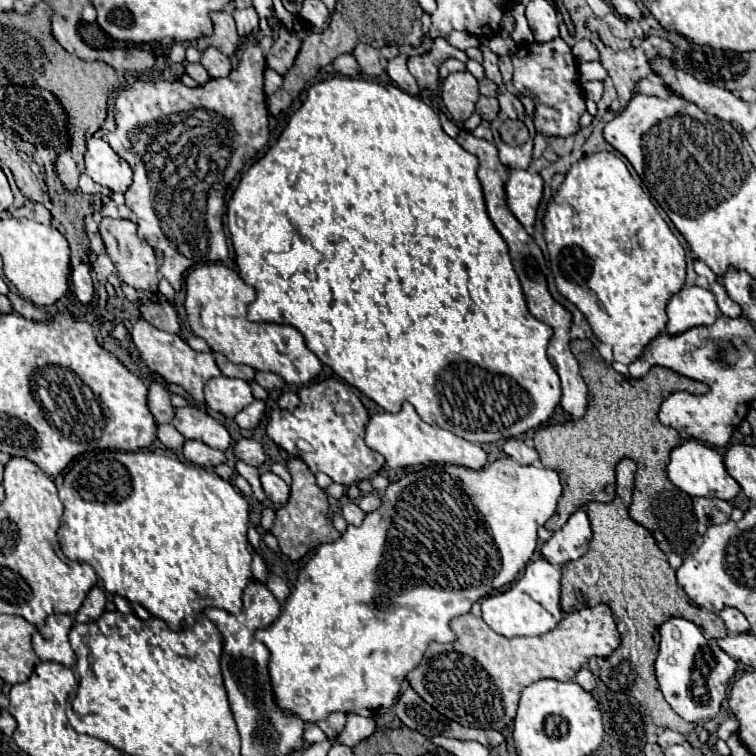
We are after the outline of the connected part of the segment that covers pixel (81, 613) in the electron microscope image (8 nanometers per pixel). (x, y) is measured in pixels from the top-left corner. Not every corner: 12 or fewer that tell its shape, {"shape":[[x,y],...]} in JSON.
{"shape":[[103,589],[87,593],[77,623],[99,619],[105,611]]}

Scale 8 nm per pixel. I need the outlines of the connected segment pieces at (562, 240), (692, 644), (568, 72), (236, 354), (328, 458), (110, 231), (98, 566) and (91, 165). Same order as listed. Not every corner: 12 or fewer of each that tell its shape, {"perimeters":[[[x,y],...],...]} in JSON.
{"perimeters":[[[615,153],[545,211],[557,291],[633,363],[685,249]],[[681,617],[659,627],[655,674],[685,721],[719,715],[737,663]],[[557,37],[513,55],[513,85],[535,99],[545,137],[579,131],[575,57]],[[221,263],[187,275],[193,333],[231,363],[305,385],[295,327],[247,321],[255,289]],[[339,379],[301,387],[267,435],[311,473],[369,479],[383,455],[363,441],[369,411]],[[105,217],[99,225],[119,277],[139,293],[159,283],[153,247],[137,225]],[[93,451],[63,553],[173,631],[233,615],[247,501],[215,471]],[[105,139],[87,141],[85,173],[119,193],[133,175]]]}

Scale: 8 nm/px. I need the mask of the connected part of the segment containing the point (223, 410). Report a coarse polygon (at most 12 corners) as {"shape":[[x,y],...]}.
{"shape":[[215,377],[205,385],[211,411],[233,419],[253,393],[247,381]]}

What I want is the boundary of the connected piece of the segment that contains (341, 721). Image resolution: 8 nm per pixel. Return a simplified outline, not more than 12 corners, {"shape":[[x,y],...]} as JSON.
{"shape":[[333,713],[317,723],[322,729],[344,728],[345,713]]}

